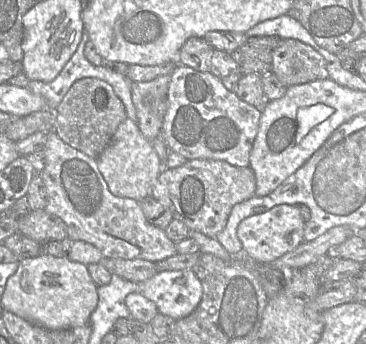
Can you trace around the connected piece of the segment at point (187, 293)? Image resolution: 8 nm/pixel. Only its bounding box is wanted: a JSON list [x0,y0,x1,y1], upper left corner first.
[139,269,203,320]

